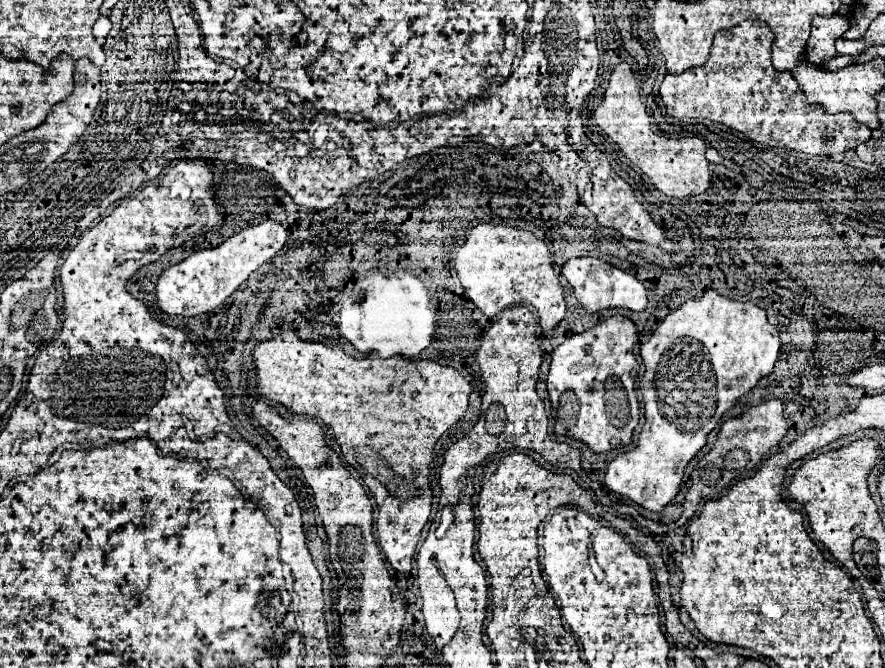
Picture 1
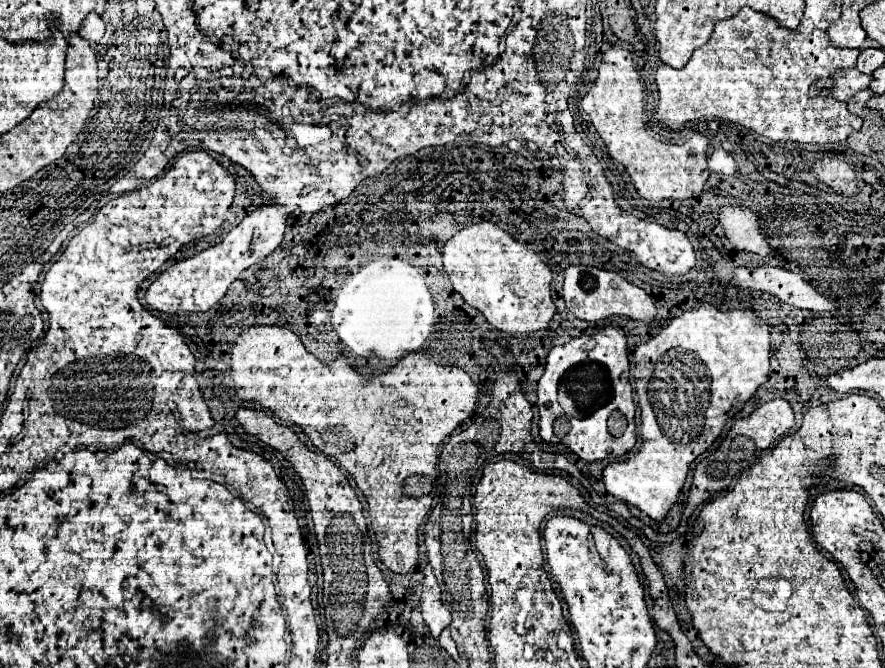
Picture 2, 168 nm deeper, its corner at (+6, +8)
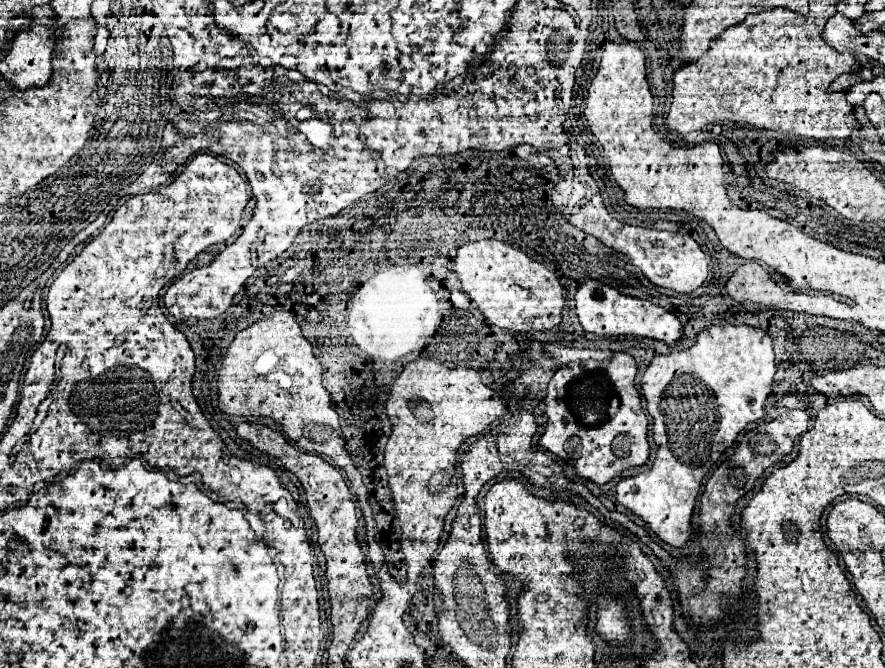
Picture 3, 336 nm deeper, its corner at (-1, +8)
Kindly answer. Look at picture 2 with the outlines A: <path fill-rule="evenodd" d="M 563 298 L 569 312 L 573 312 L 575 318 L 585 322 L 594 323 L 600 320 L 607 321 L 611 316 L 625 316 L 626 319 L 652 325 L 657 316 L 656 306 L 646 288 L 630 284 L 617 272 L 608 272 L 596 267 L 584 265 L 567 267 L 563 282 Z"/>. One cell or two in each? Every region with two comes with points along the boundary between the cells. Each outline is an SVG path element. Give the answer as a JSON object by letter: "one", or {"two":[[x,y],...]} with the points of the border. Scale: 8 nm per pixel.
{"A":"one"}

